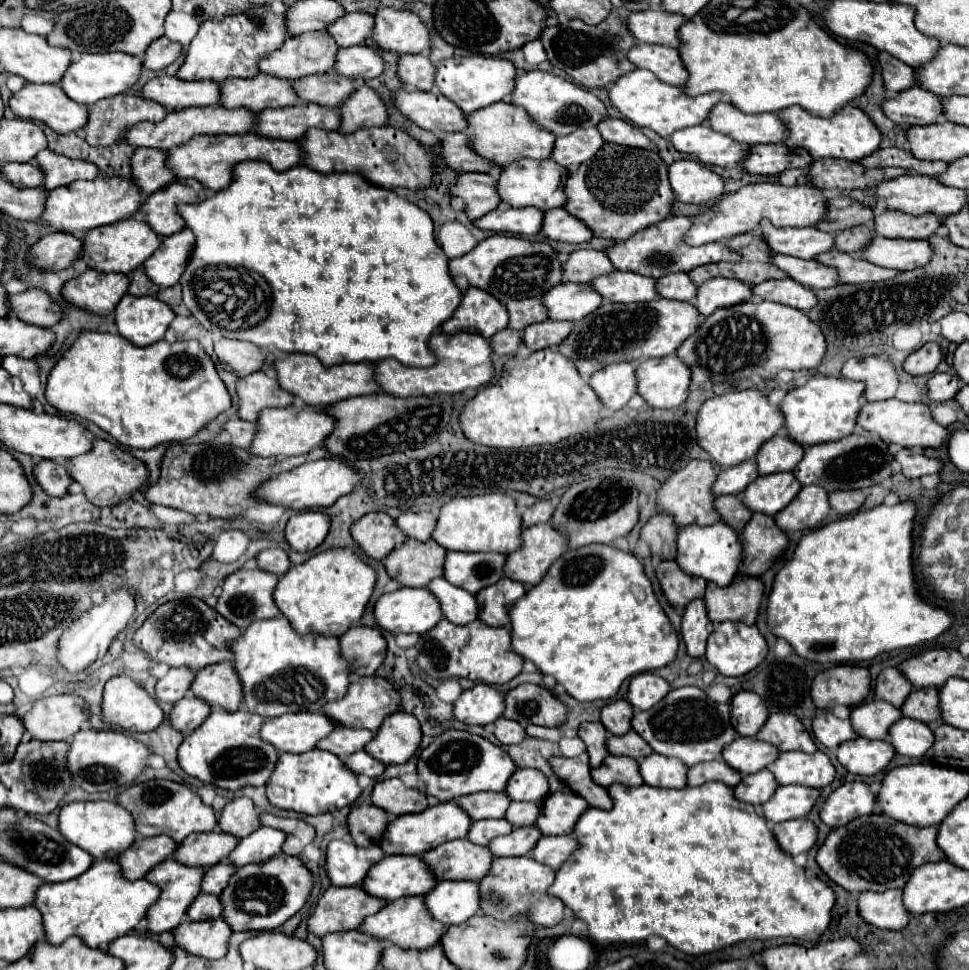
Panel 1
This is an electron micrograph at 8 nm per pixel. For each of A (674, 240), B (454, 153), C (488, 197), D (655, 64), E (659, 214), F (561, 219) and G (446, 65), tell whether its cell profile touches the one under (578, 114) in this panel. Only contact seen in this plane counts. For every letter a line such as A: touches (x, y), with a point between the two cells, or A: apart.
A: apart
B: apart
C: apart
D: apart
E: apart
F: apart
G: touches (513, 86)

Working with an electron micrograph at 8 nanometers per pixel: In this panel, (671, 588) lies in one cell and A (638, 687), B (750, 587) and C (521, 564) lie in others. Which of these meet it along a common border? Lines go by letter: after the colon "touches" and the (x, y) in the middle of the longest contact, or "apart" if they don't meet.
A: apart
B: touches (705, 589)
C: apart

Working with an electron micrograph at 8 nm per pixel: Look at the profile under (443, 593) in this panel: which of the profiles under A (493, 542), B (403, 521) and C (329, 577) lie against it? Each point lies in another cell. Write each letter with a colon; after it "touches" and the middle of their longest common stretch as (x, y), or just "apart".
A: apart
B: apart
C: apart

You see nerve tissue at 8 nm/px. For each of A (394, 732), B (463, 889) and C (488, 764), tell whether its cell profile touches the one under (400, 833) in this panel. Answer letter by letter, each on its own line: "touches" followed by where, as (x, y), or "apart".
A: apart
B: apart
C: touches (448, 800)

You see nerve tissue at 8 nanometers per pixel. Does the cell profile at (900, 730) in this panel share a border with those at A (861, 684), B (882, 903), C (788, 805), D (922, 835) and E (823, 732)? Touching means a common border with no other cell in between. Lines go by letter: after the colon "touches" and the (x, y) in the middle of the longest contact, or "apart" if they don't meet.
A: apart
B: apart
C: apart
D: apart
E: apart

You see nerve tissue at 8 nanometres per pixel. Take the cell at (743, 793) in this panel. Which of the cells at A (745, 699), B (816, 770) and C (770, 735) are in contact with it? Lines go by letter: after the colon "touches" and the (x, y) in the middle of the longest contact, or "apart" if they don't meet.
A: apart
B: touches (773, 774)
C: apart

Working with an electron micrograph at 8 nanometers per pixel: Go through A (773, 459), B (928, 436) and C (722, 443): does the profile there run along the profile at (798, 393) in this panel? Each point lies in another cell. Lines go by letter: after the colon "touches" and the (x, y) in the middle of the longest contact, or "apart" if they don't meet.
A: touches (795, 440)
B: touches (859, 412)
C: touches (783, 413)

